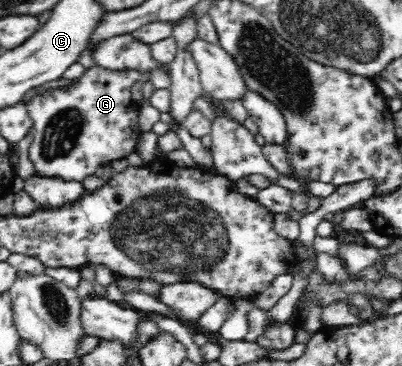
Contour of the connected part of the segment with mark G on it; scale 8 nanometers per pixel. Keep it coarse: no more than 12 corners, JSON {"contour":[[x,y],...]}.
{"contour":[[91,67],[25,103],[35,176],[135,152],[139,68]]}

